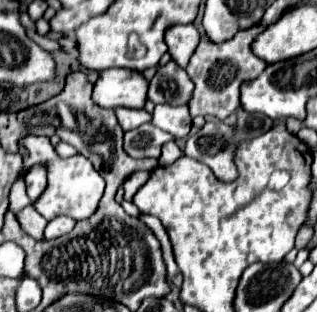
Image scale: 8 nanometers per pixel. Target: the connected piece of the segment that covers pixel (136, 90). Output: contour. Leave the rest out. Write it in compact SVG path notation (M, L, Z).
M110 68L100 74L94 86L94 102L102 108L144 108L148 80L138 70Z

